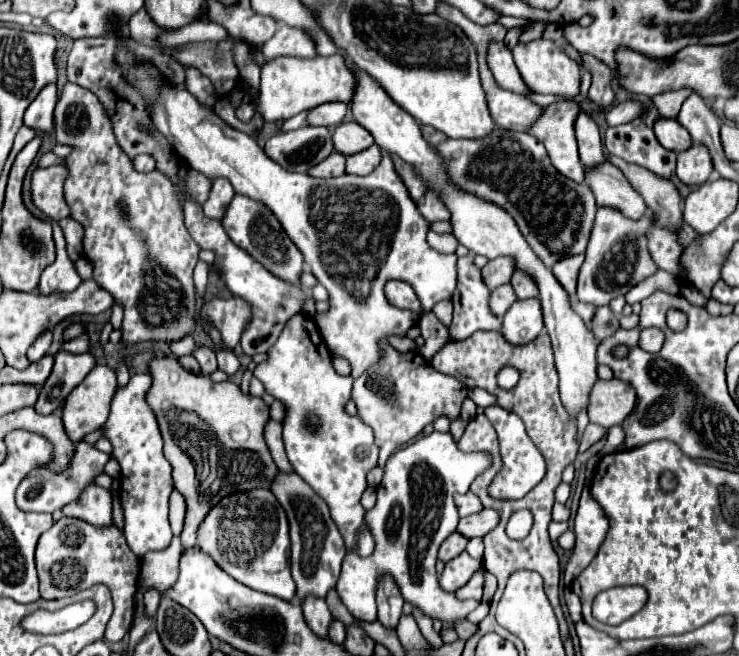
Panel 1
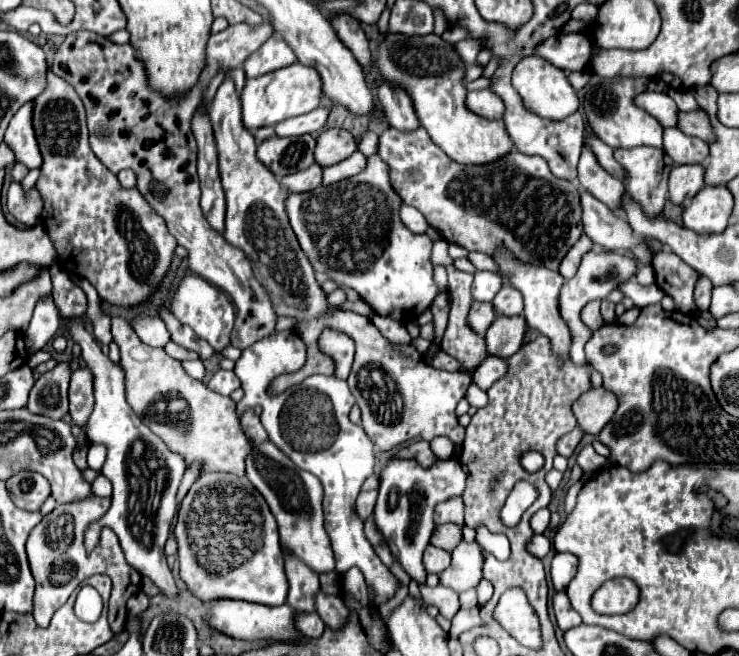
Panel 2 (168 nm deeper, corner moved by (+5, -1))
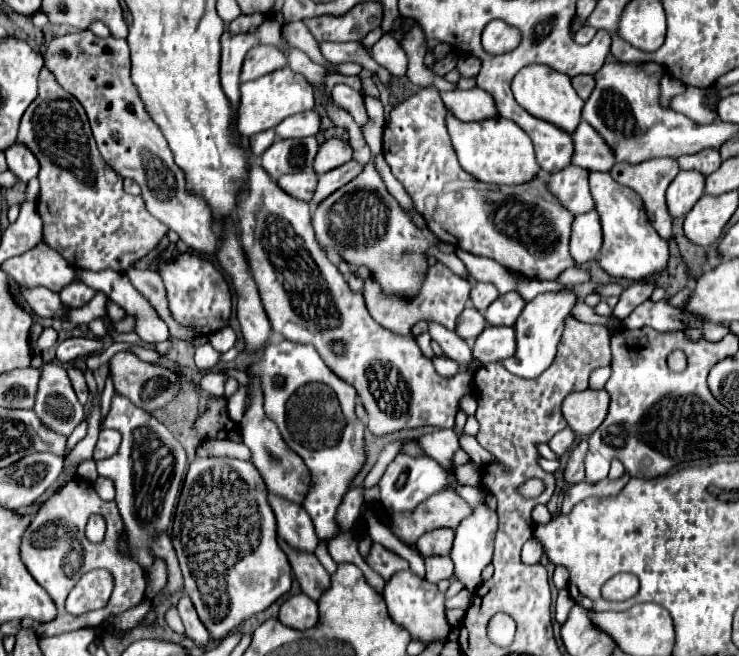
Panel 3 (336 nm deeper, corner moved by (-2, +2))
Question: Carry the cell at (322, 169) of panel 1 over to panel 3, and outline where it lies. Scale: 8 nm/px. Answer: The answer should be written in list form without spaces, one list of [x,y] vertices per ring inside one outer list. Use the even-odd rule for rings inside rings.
[[[314,172],[288,174],[288,176],[280,176],[280,178],[276,180],[276,184],[278,184],[286,194],[290,194],[290,196],[296,198],[296,200],[304,200],[304,202],[310,202],[310,200],[312,200],[316,182],[318,182],[318,176],[316,176]]]

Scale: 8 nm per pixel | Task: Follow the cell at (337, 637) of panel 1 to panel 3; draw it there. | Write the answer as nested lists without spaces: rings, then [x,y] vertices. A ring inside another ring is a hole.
[[[296,594],[280,606],[278,620],[294,630],[308,630],[318,622],[318,604],[306,594]]]

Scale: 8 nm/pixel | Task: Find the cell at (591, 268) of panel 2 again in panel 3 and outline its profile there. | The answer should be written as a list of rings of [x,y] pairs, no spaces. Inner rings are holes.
[[[546,292],[546,294],[538,294],[532,302],[528,302],[514,324],[516,352],[512,358],[504,360],[502,366],[520,378],[536,378],[540,372],[544,372],[556,356],[558,338],[564,330],[564,318],[572,316],[570,312],[574,304],[576,304],[576,296],[572,292],[558,292],[558,294]]]

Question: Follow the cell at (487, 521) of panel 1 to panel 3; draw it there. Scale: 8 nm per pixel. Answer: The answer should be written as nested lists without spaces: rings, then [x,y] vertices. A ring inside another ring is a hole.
[[[432,530],[416,542],[416,550],[422,558],[426,556],[448,556],[452,550],[454,530]]]

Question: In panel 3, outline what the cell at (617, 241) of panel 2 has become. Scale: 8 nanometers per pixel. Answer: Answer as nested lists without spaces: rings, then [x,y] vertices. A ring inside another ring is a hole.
[[[566,166],[548,178],[550,194],[572,214],[584,214],[584,210],[592,210],[592,196],[588,190],[588,170],[580,170],[578,166]]]

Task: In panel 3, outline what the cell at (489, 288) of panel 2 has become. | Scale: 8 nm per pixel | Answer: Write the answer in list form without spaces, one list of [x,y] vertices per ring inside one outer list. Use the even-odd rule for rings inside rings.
[[[484,282],[476,284],[476,286],[472,288],[472,292],[470,292],[472,306],[474,306],[478,312],[484,312],[484,310],[486,310],[498,296],[500,296],[500,294],[498,294],[496,286],[492,286],[492,284],[484,284]]]

